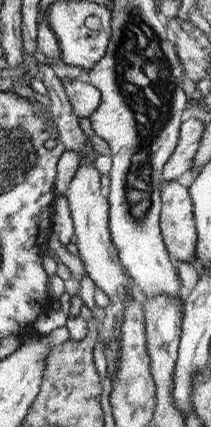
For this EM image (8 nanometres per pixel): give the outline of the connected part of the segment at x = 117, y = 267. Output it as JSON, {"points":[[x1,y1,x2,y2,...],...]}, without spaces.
{"points":[[80,162,74,177,66,188,65,196,73,225,73,235,76,237,75,245,84,264,85,273,93,281,95,287,107,295,109,299,110,304,102,308,104,312,102,327,98,326,97,328,97,333,100,333,97,334,97,340,102,335,102,345,105,346,112,339,114,323,117,319,120,321,125,301,132,298,129,288,133,283,131,283,131,277,121,266,117,251,111,243,107,222,108,202,106,195,102,193,99,176,94,164]]}

